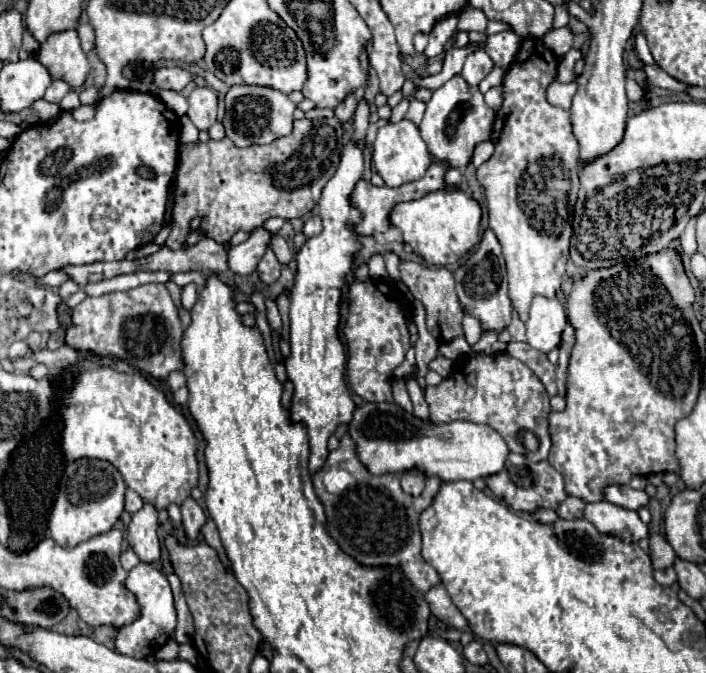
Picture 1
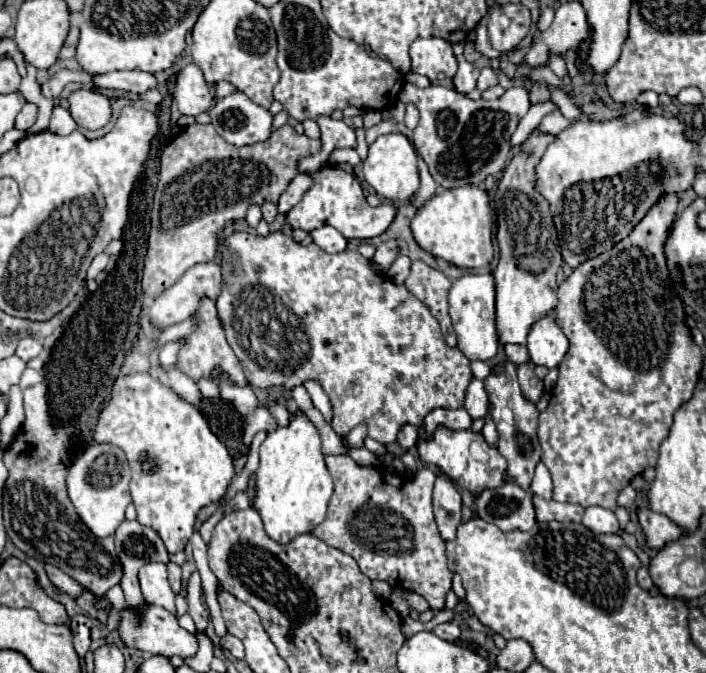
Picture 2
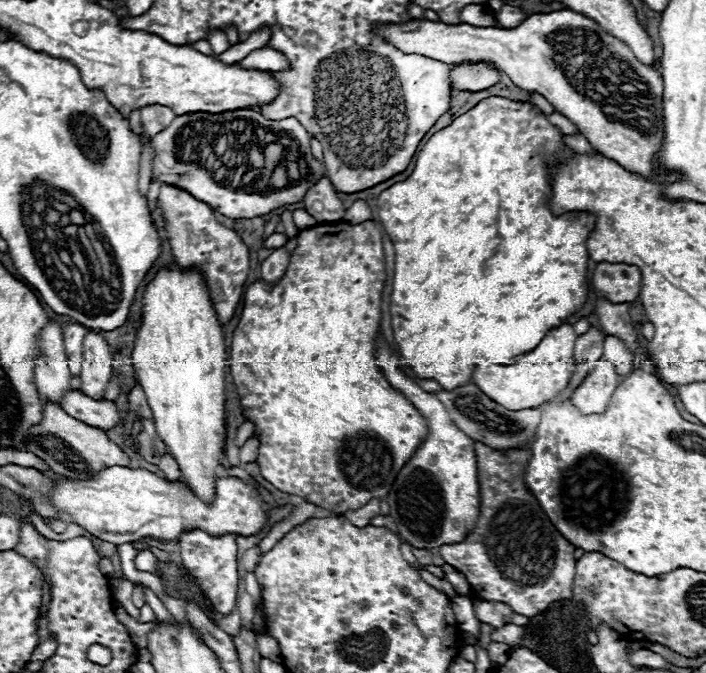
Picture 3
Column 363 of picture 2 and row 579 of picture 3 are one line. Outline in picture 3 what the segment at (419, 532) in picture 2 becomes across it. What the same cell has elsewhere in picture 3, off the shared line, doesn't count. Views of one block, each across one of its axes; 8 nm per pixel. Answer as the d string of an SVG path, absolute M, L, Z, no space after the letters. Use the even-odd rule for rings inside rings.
M476 442L474 450L478 460L478 480L480 480L480 516L476 520L474 530L462 542L442 544L438 552L446 564L454 566L460 574L464 574L464 578L472 586L474 596L488 602L508 604L516 614L532 618L534 614L546 610L548 604L572 596L576 548L552 526L552 522L542 512L536 498L528 492L524 484L524 472L530 452L518 448L494 450L482 442Z

